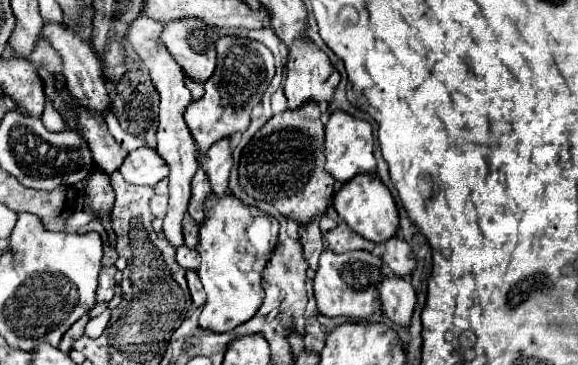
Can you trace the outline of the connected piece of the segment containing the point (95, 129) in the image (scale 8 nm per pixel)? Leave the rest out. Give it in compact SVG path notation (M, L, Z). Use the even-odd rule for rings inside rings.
M79 107L79 129L89 141L89 149L93 153L95 163L107 175L117 171L123 159L129 155L129 151L119 147L119 143L113 139L113 135L107 129L107 123L99 119L99 115L91 115L87 113L87 109Z

